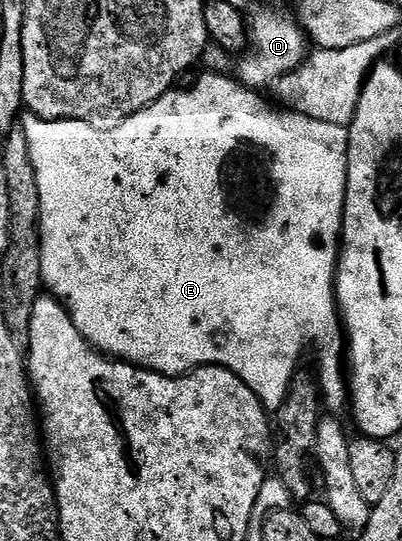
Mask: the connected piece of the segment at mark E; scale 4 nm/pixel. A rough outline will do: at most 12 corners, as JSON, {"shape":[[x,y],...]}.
{"shape":[[206,72],[27,113],[95,350],[348,402],[345,126]]}

